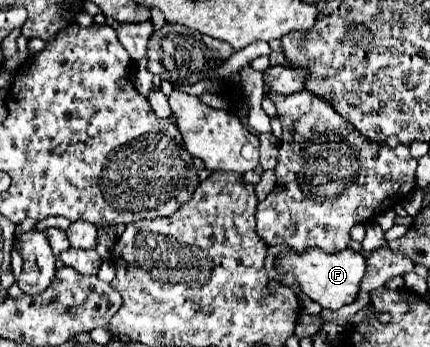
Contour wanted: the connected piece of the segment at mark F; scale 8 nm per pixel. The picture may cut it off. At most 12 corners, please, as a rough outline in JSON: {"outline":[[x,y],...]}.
{"outline":[[292,251],[276,269],[292,271],[304,295],[336,311],[356,301],[366,257]]}

